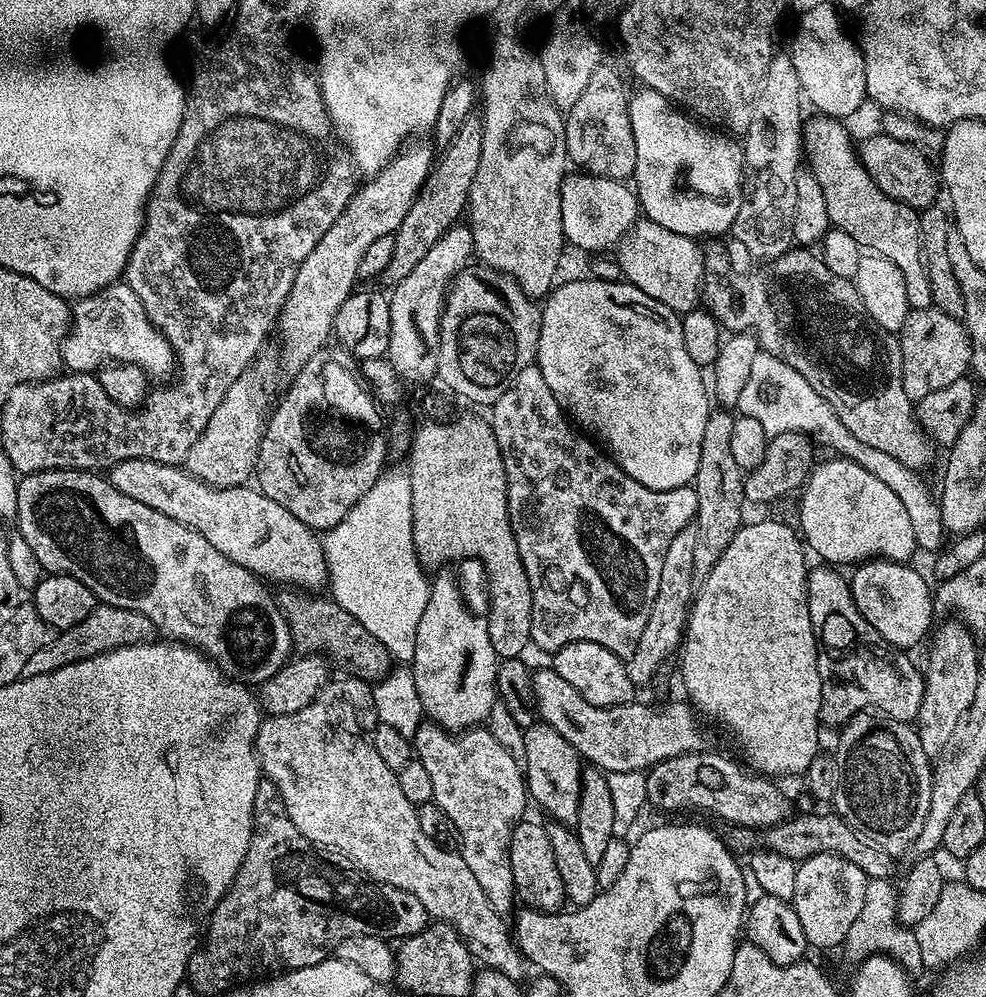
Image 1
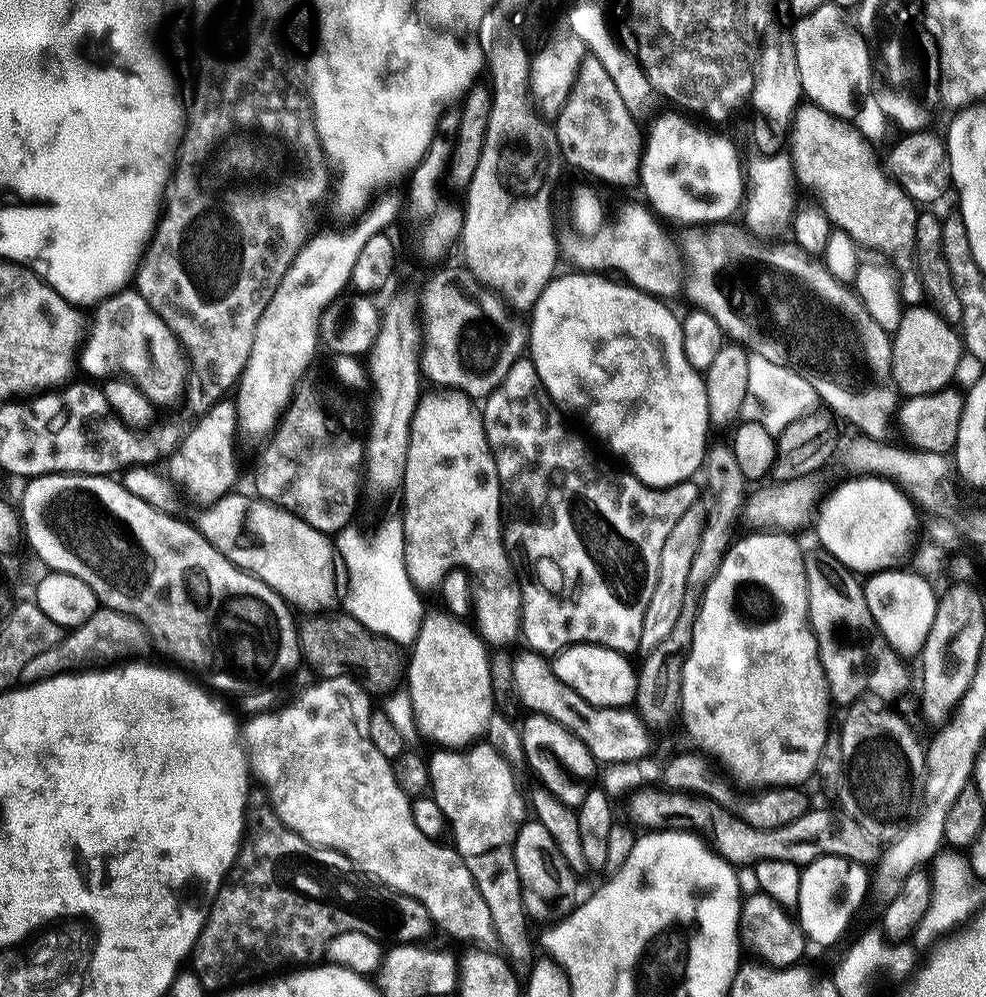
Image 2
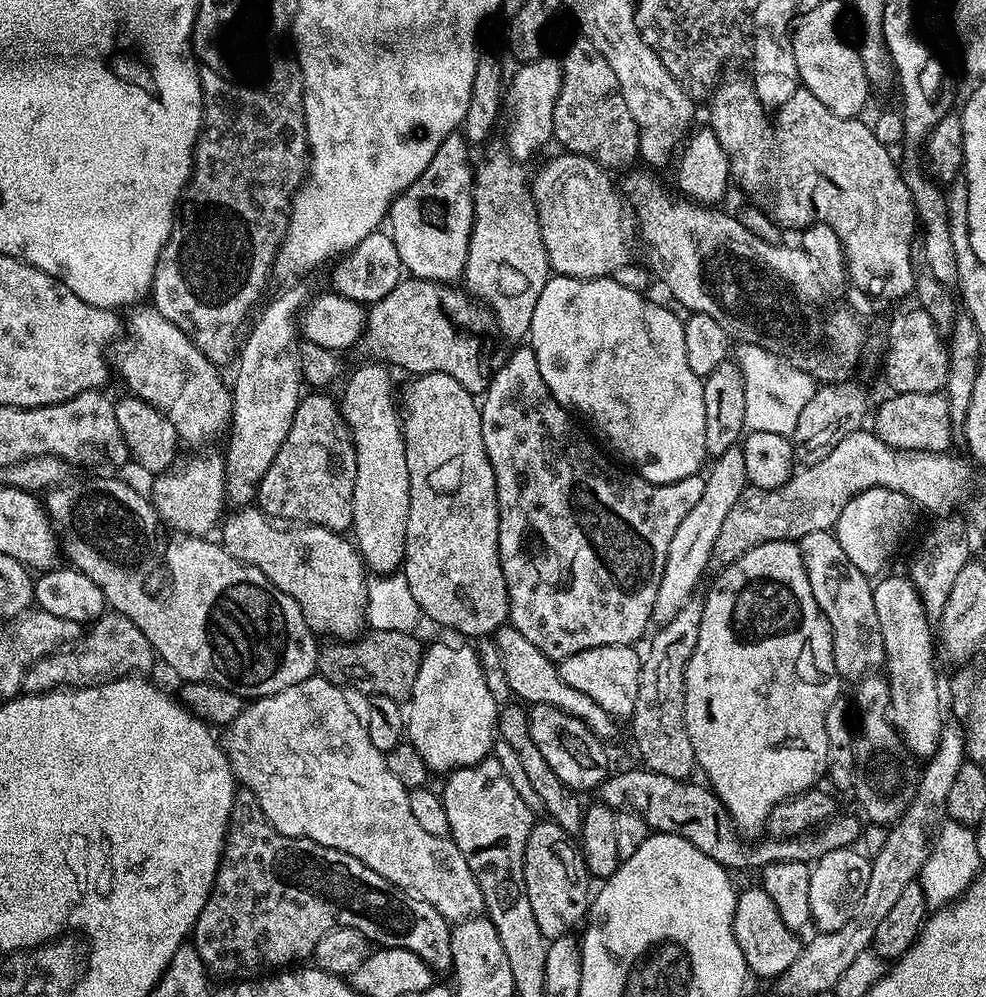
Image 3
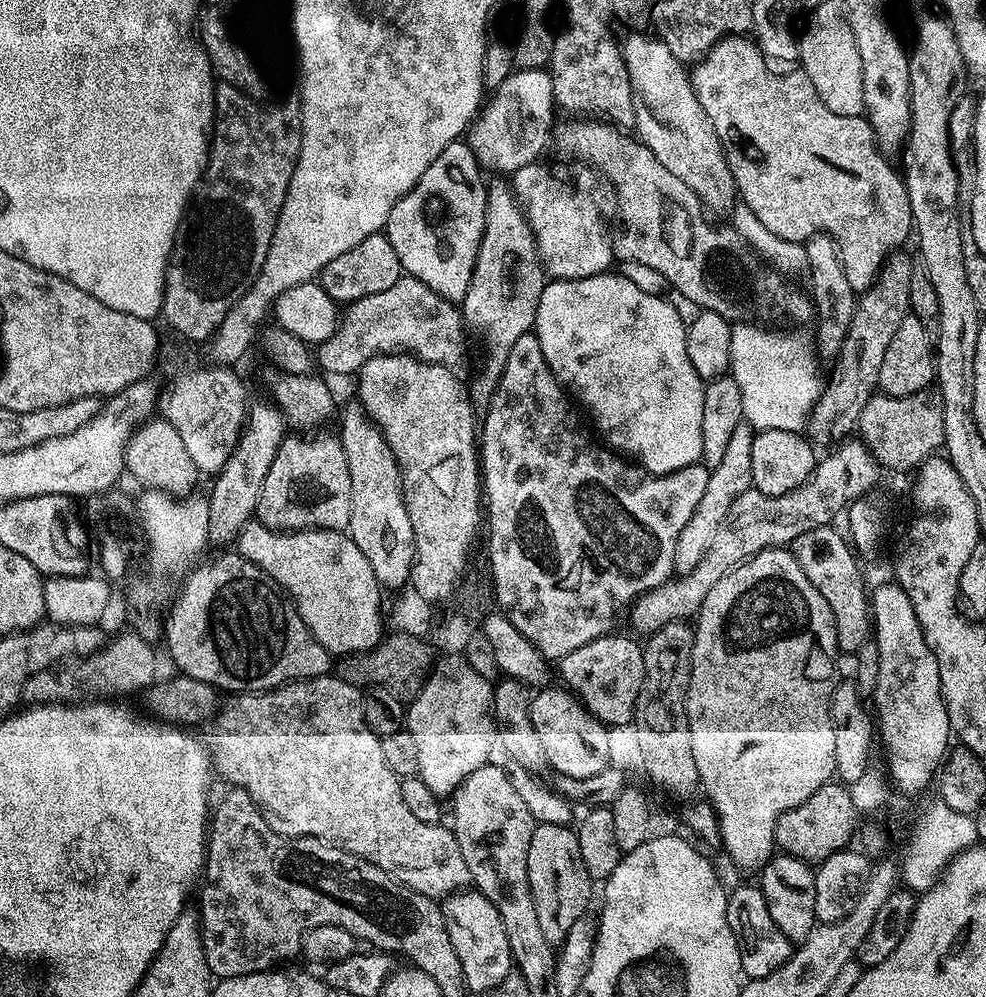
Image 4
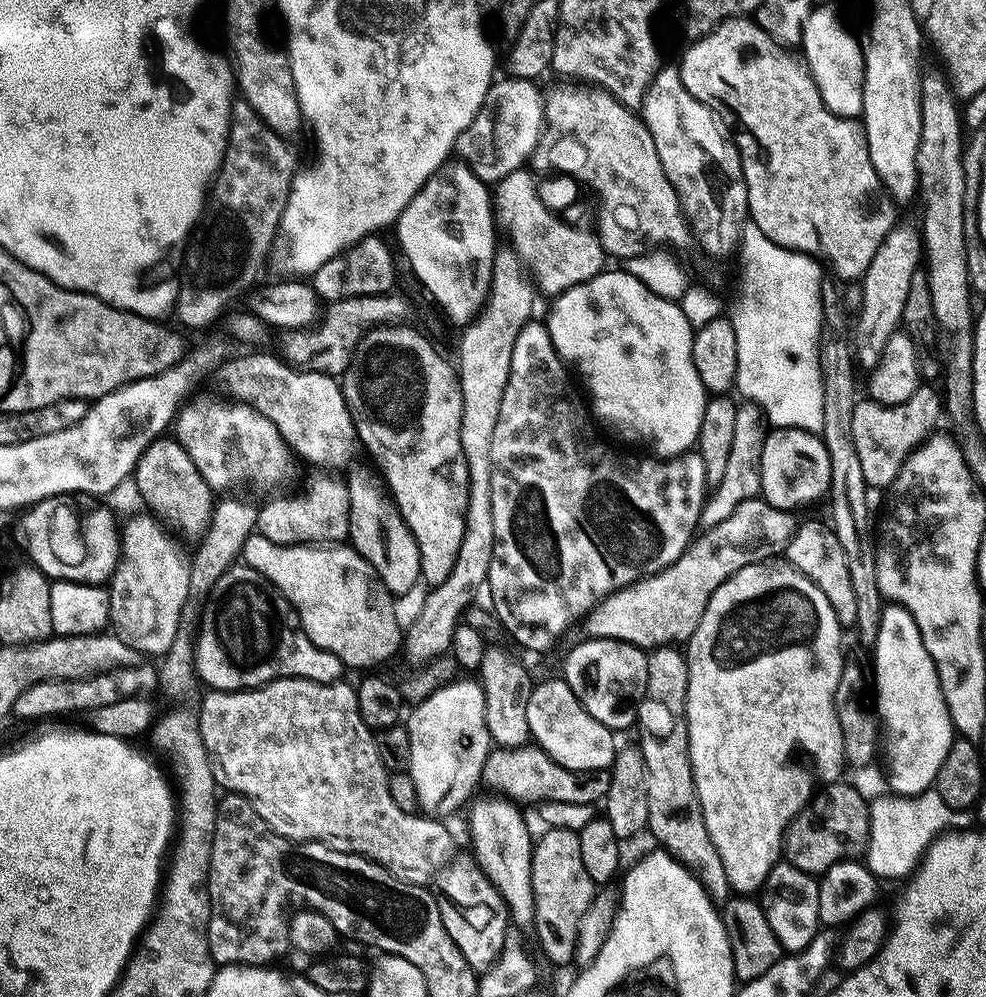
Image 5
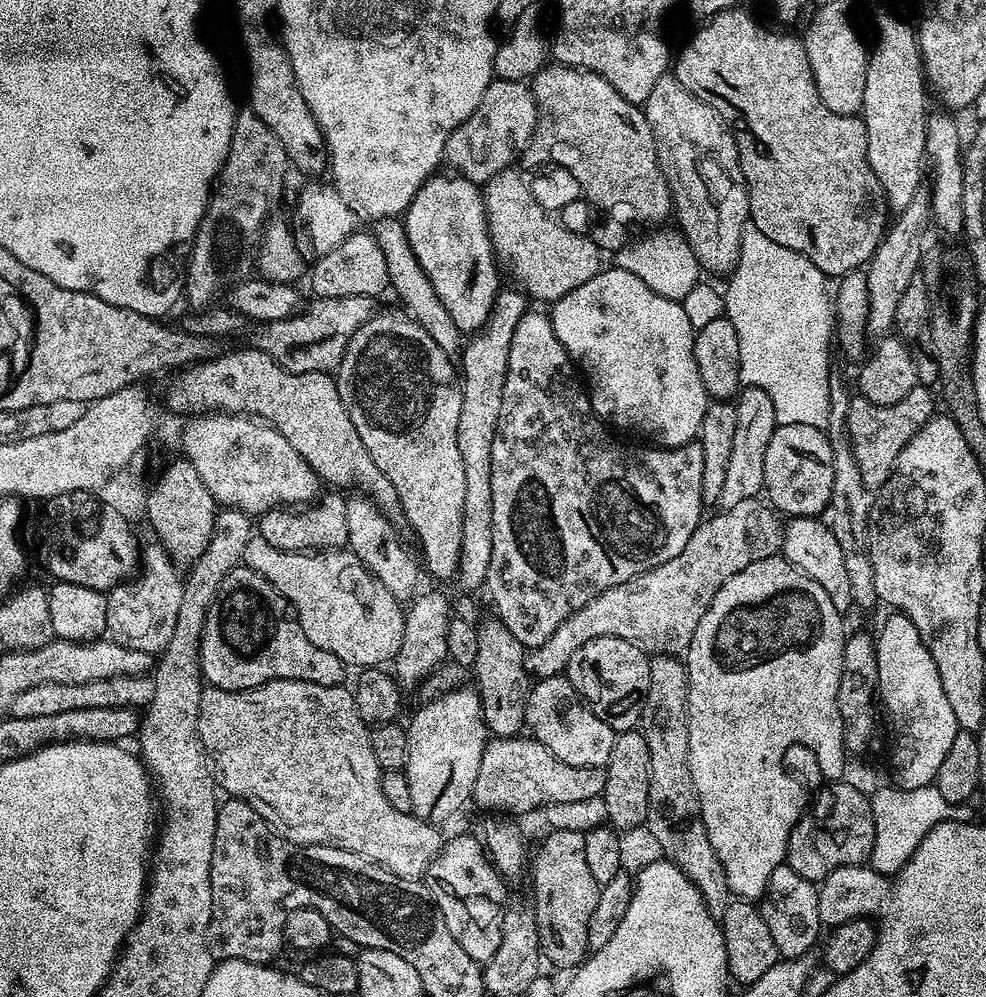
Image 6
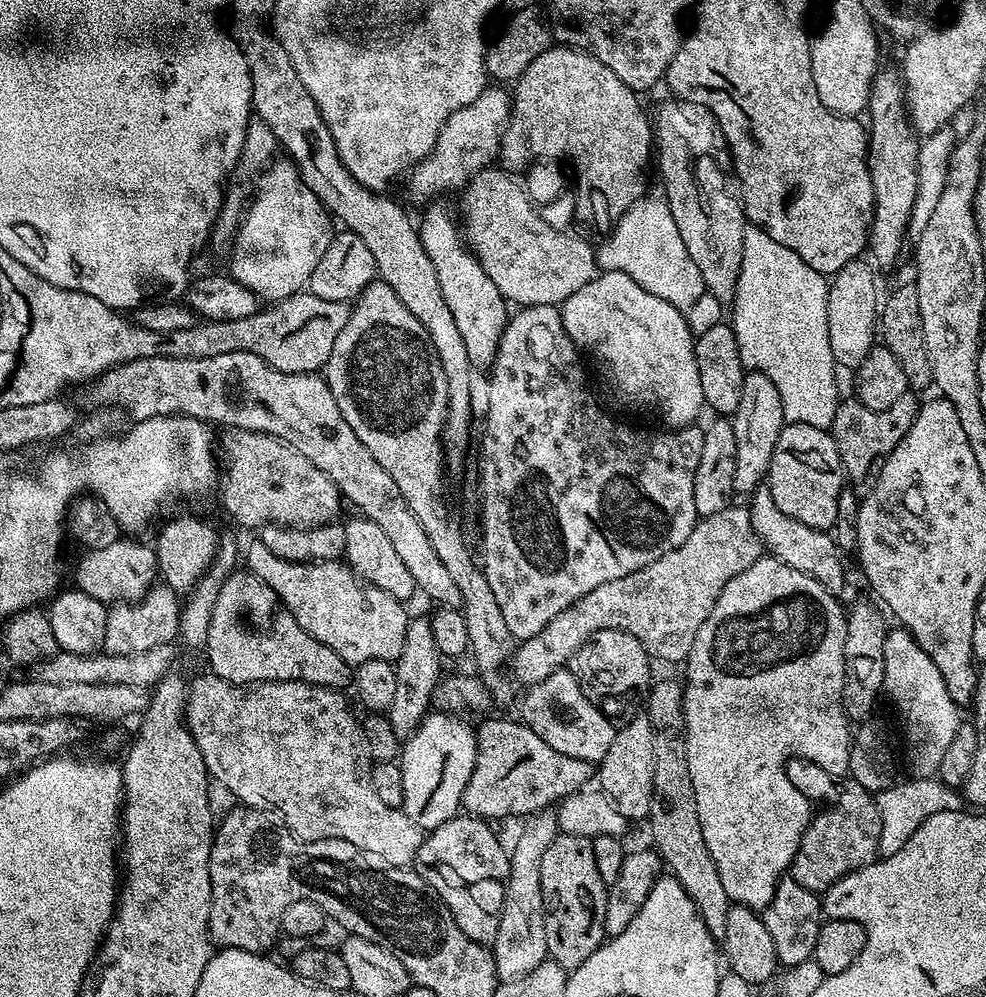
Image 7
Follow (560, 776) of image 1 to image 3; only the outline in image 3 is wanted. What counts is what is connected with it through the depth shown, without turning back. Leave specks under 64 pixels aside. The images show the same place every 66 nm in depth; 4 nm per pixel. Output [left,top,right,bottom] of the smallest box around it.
[528,704,608,794]

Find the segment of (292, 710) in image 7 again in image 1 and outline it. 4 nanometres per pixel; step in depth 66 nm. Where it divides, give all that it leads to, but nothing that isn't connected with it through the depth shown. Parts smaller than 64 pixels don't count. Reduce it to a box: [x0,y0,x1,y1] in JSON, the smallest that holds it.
[256,678,525,981]

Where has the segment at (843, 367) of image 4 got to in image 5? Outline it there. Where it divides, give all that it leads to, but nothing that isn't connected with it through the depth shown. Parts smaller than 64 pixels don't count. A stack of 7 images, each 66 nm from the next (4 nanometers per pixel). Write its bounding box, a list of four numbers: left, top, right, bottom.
[850,223,922,370]

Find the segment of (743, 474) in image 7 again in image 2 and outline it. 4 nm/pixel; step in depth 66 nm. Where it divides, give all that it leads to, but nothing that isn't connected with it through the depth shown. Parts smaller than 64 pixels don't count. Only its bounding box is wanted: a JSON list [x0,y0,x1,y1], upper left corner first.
[640,502,709,650]

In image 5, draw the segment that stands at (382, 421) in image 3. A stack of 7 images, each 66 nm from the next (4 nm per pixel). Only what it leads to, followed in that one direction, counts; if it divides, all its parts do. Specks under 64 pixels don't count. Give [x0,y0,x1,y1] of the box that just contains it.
[346,463,421,593]

